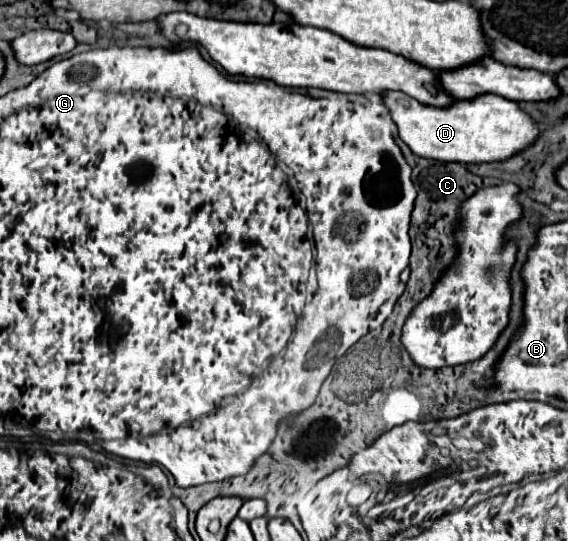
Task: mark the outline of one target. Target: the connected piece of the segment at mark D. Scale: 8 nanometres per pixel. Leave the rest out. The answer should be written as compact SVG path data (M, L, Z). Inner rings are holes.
M390 93L386 95L384 105L390 109L392 119L398 125L400 139L414 155L444 163L480 165L506 161L536 143L540 137L538 123L522 111L518 103L498 95L480 95L470 101L456 101L448 109L440 109L422 105L402 93Z

